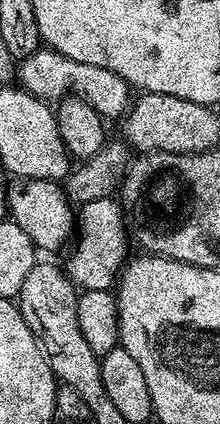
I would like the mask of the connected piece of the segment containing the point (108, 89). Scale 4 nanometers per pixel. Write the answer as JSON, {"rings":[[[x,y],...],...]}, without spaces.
{"rings":[[[38,49],[34,55],[20,60],[16,78],[20,86],[30,91],[36,99],[60,101],[72,92],[76,98],[87,100],[106,121],[120,120],[131,102],[129,83],[123,81],[119,73],[111,73],[111,69],[99,69],[99,65],[83,65],[83,61],[71,61],[66,55],[60,55],[52,49]]]}

